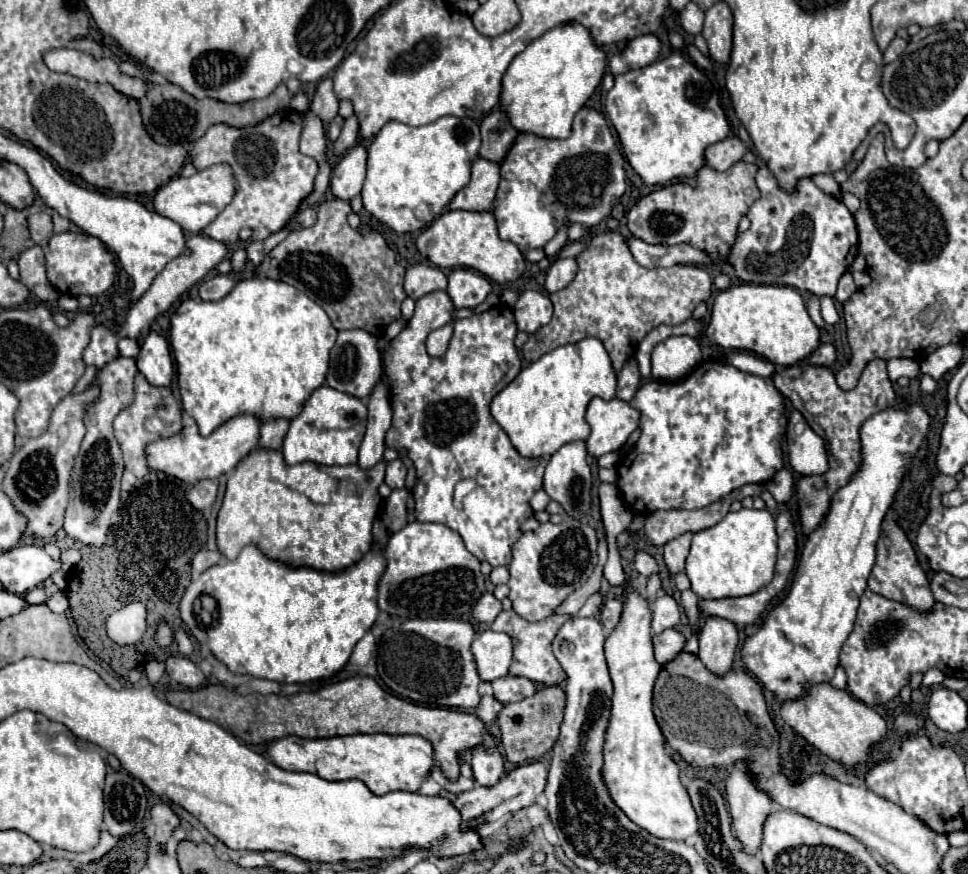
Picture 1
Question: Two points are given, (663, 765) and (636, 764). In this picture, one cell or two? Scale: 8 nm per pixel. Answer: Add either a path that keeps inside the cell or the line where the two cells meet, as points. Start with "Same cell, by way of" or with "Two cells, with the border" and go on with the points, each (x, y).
Same cell, by way of (652, 756)

